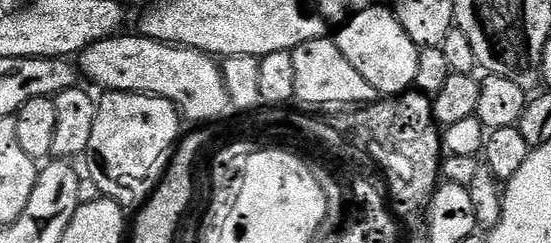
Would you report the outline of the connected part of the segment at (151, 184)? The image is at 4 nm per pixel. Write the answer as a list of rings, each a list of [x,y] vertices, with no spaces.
[[[109,91],[98,99],[94,117],[94,134],[86,152],[88,175],[101,196],[113,199],[125,209],[136,209],[147,200],[164,177],[166,160],[181,138],[182,116],[168,99],[158,99],[155,95],[142,95],[131,91]]]

